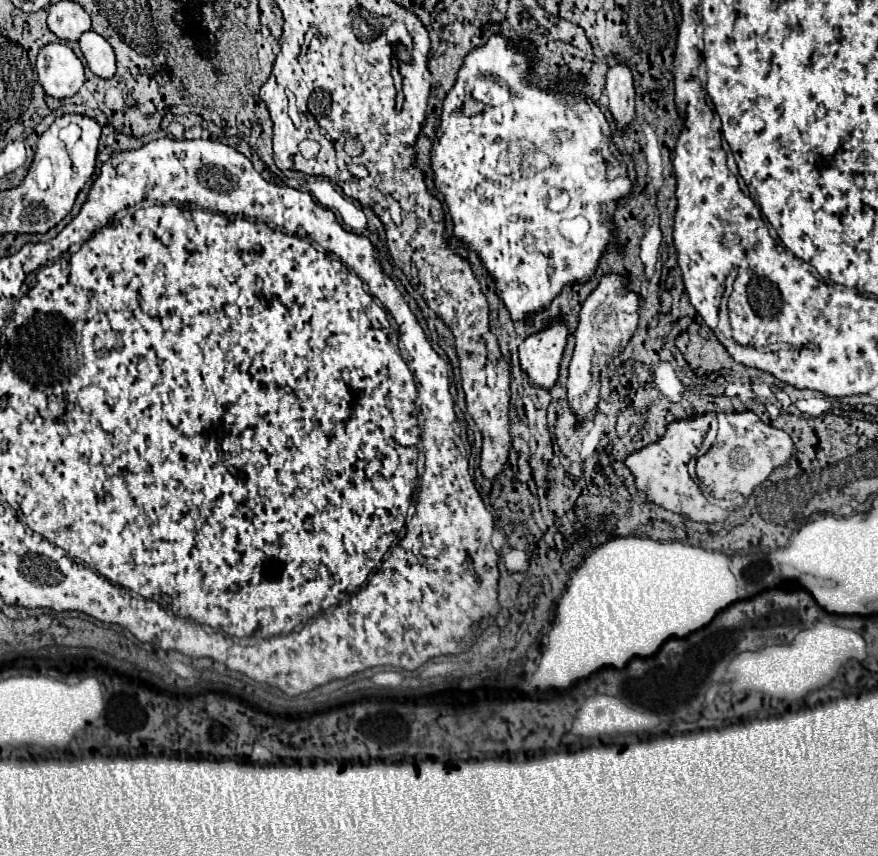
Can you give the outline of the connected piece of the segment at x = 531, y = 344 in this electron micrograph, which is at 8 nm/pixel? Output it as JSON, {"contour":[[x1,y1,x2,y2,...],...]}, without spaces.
{"contour":[[553,320,549,328,523,340,519,346,519,360,531,386,551,390,557,384,567,334,567,326,561,320]]}

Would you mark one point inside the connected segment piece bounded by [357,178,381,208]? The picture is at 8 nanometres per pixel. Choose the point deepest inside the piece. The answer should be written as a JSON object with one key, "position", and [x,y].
{"position":[367,195]}

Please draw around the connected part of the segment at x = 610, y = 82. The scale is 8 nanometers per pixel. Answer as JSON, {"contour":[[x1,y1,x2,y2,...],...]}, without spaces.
{"contour":[[617,62,607,72,605,92,609,96,609,110,615,116,619,128,625,128,635,120,635,90,629,66]]}

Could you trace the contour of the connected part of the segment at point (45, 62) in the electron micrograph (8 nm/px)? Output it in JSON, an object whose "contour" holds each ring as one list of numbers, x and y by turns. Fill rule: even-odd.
{"contour":[[51,42,39,50,37,76,45,92,55,98,77,94,85,82,83,64,65,42]]}

